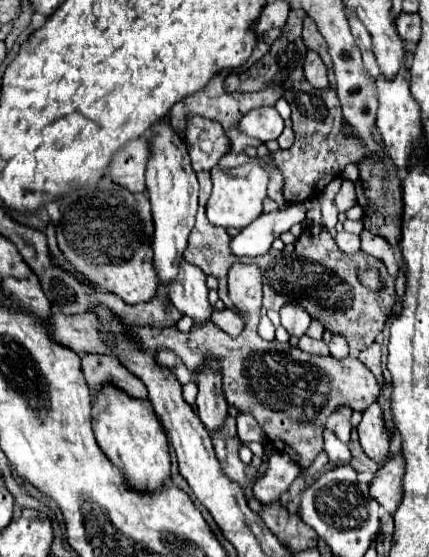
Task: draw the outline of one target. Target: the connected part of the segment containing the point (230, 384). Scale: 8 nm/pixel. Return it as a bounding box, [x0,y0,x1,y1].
[133,263,381,469]

